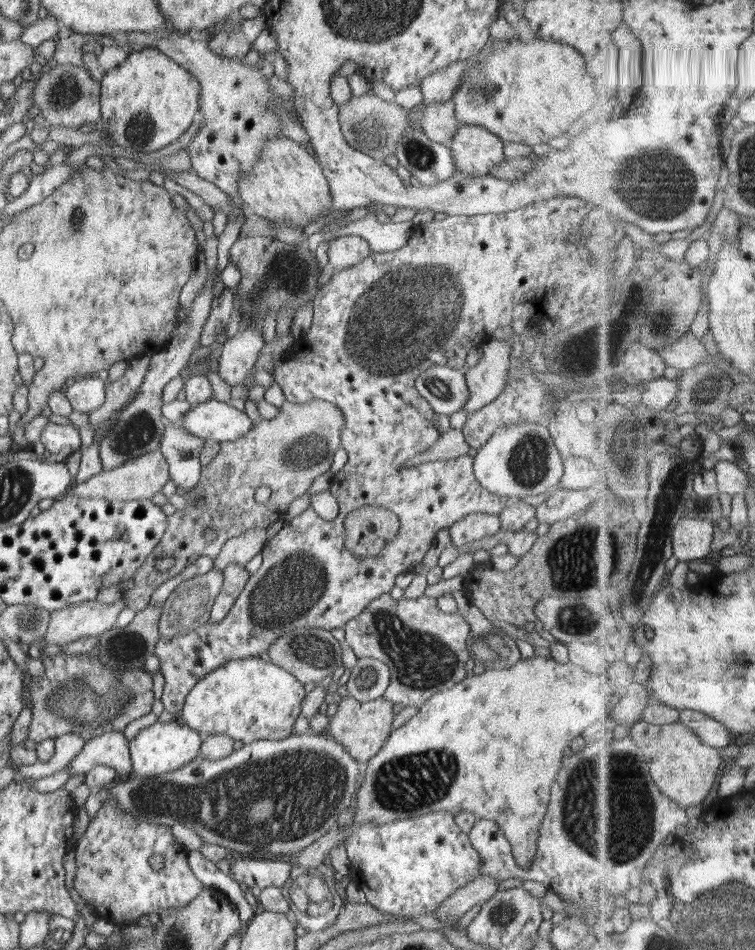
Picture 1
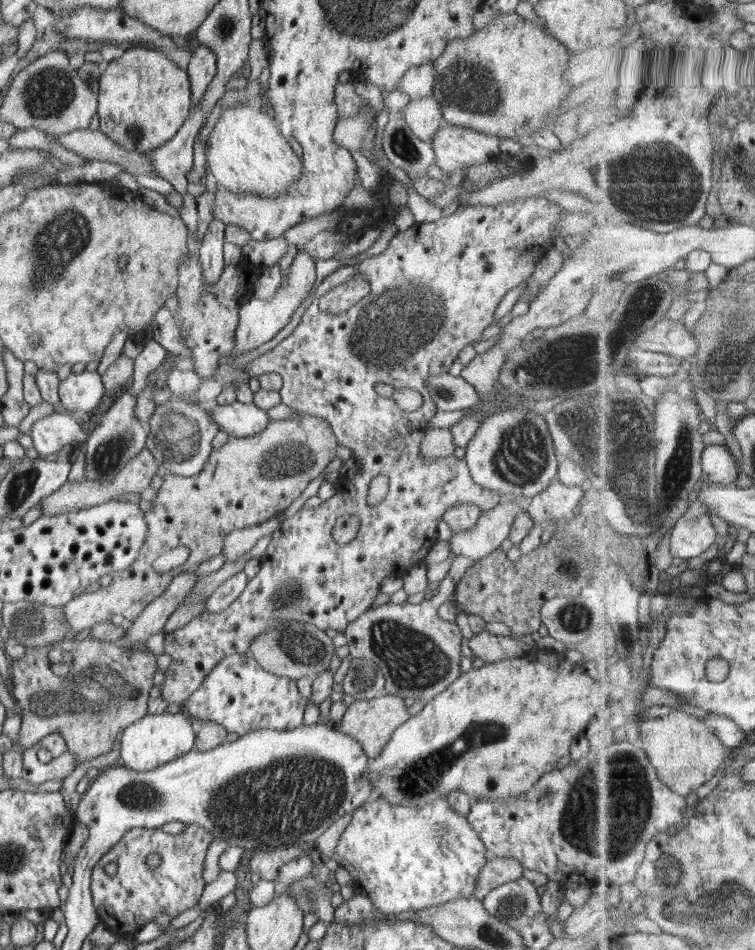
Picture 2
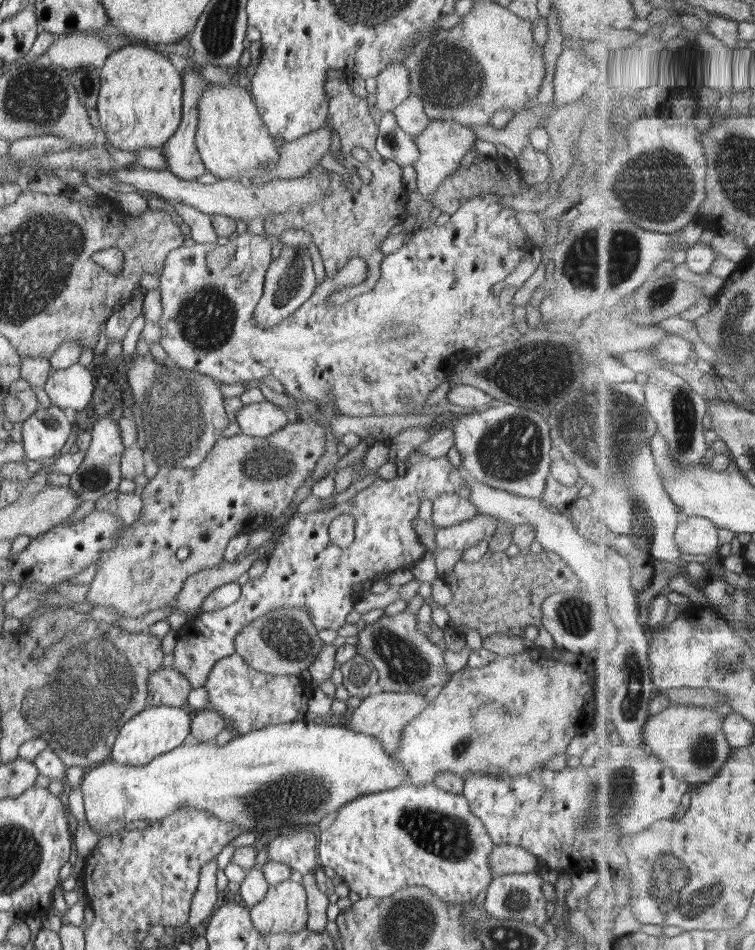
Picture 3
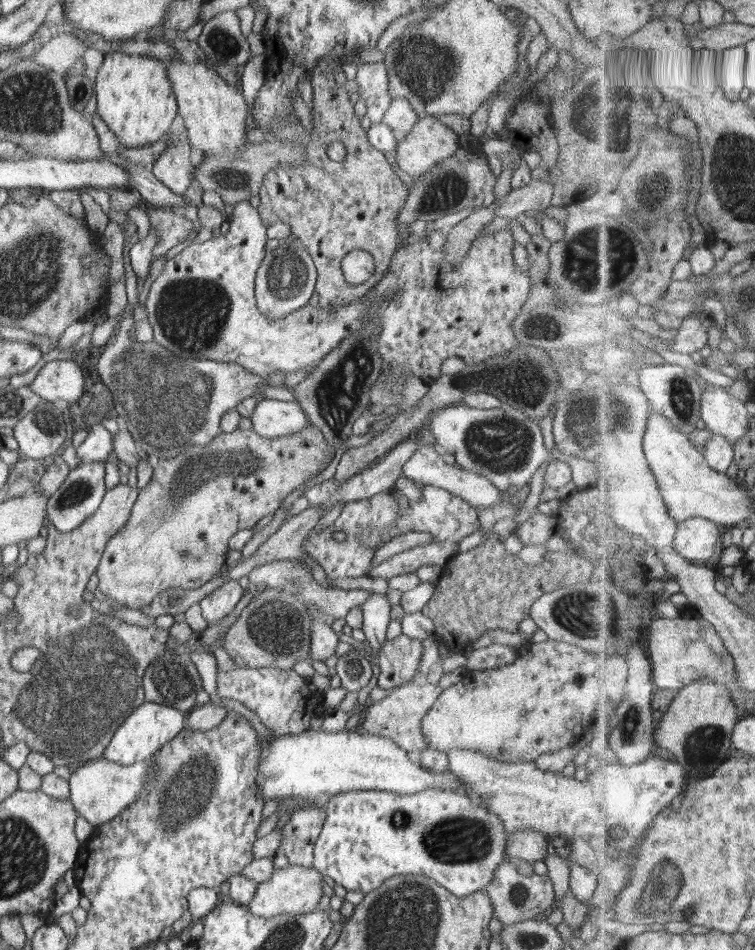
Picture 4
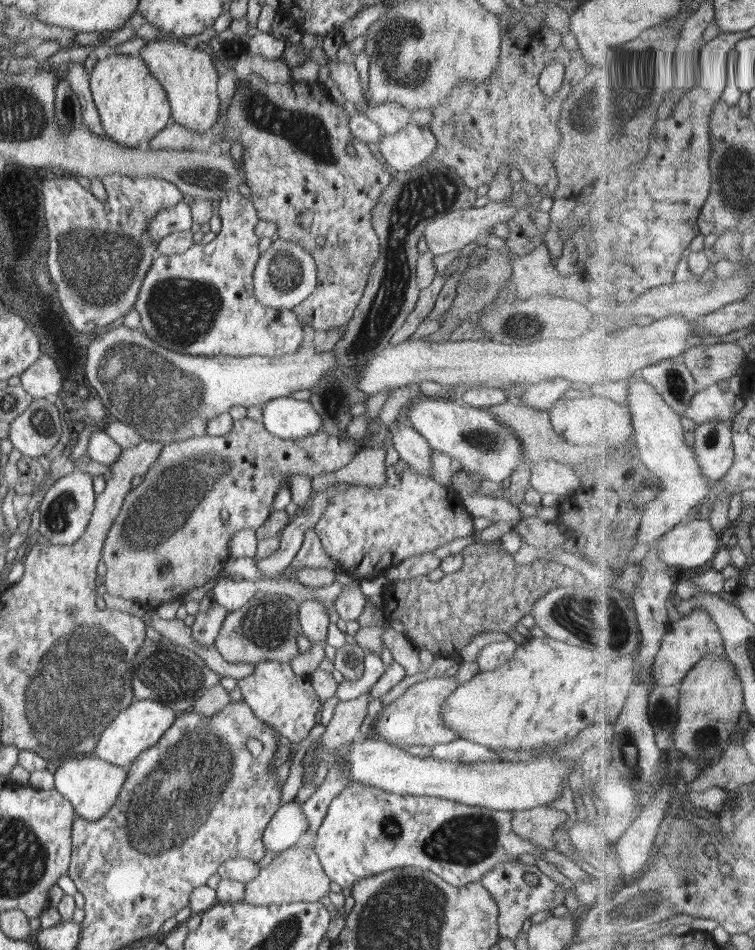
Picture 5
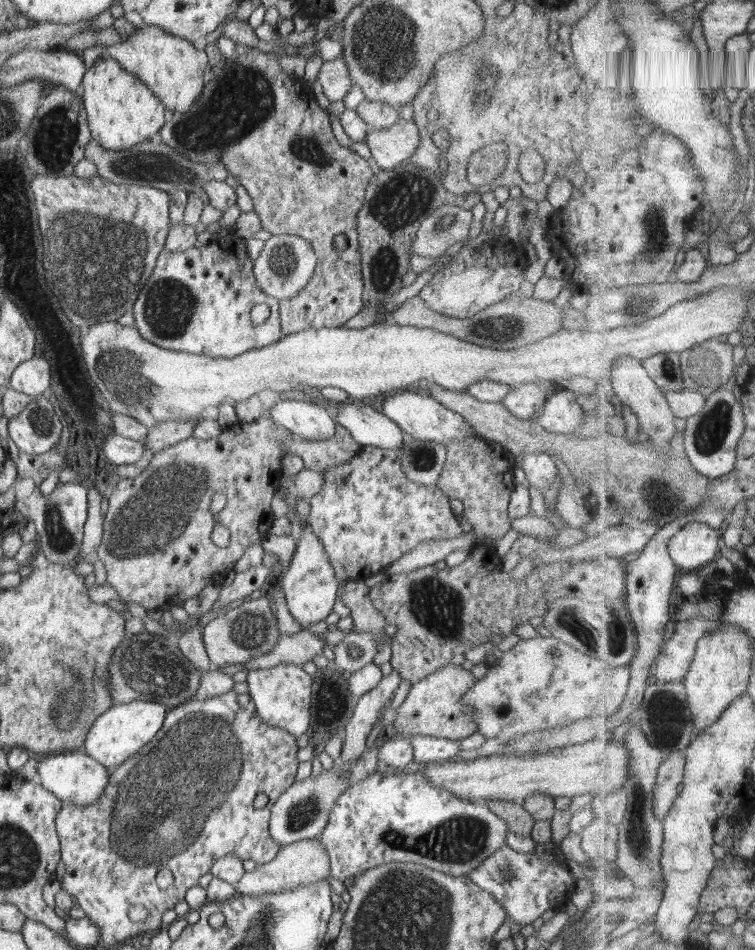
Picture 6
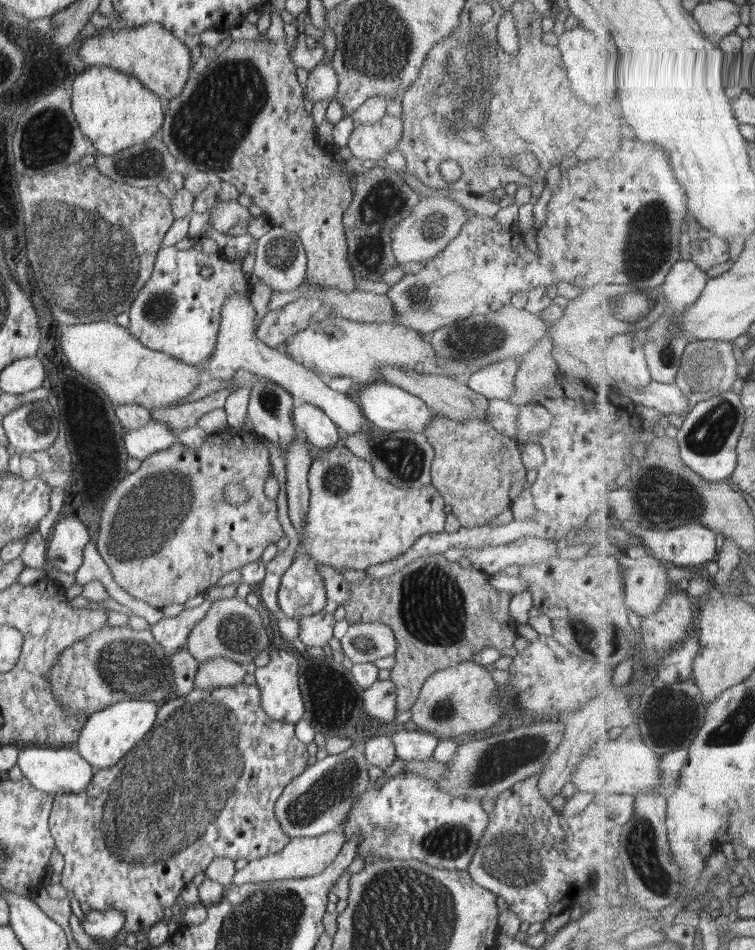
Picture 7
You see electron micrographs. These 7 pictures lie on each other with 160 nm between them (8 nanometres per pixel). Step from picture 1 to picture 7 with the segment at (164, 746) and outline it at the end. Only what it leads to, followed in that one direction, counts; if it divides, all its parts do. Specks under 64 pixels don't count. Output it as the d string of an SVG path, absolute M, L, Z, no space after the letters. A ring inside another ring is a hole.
M122 700L101 711L93 712L81 728L74 748L95 770L113 767L131 751L155 726L157 712L161 704L150 701Z

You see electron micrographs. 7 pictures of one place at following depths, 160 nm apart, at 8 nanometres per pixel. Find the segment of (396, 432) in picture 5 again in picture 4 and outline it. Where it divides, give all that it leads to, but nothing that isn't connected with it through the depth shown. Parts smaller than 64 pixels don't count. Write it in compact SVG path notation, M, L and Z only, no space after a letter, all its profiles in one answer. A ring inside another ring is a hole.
M423 434L412 438L419 442L416 452L403 464L401 471L406 478L412 479L416 484L431 485L448 490L451 494L462 498L477 510L488 509L492 505L502 503L502 492L491 482L476 471L464 469L457 464L448 465L442 460L442 452L434 445L423 442Z

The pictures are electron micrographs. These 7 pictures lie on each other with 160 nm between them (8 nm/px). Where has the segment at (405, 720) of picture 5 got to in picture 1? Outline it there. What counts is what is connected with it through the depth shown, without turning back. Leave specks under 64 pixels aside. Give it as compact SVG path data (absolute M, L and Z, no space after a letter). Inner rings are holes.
M344 696L339 702L339 709L329 718L329 735L351 754L354 760L366 764L387 741L391 734L391 724L395 717L393 703L383 696L366 702L357 701L352 696Z

